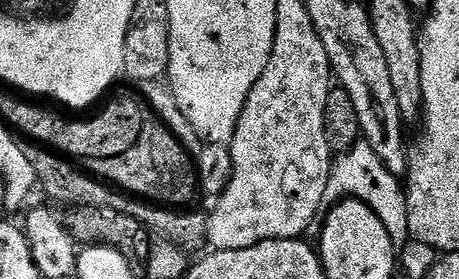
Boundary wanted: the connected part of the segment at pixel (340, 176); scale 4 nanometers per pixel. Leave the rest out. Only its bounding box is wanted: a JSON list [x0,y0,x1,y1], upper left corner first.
[325,142,410,242]

